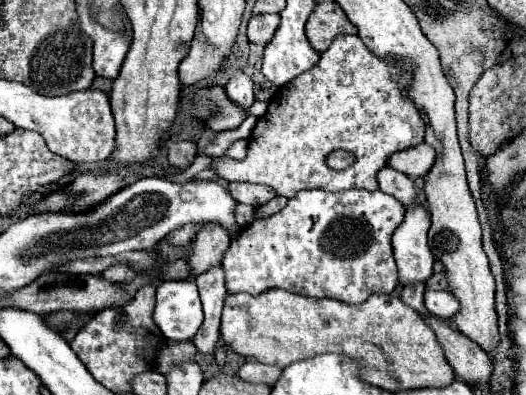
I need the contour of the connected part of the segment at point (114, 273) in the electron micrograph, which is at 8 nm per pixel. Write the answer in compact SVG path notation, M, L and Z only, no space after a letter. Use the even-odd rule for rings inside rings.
M113 266L113 268L107 268L103 274L101 274L105 280L111 280L113 284L123 284L123 282L131 282L137 274L135 270L127 270L127 266Z

